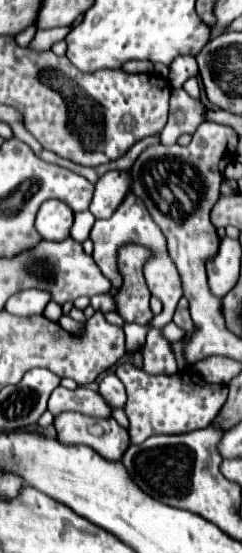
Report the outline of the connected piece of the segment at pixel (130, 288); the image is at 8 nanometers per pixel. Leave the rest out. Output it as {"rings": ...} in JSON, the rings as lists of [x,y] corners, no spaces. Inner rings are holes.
{"rings":[[[123,244],[117,252],[117,268],[123,276],[123,286],[115,294],[117,314],[125,322],[135,322],[139,326],[149,326],[153,320],[149,308],[151,292],[143,276],[143,266],[151,256],[155,256],[155,252],[141,244]]]}

